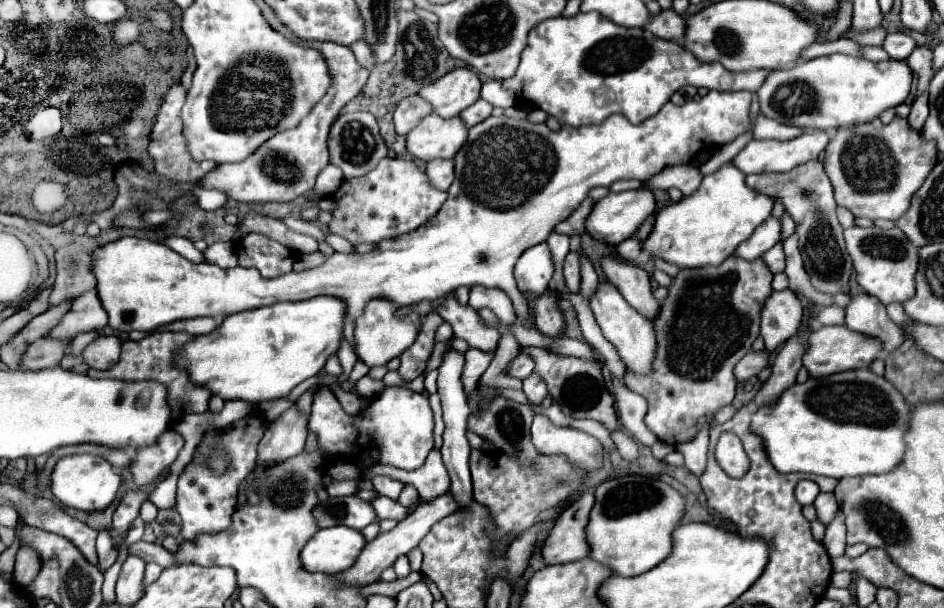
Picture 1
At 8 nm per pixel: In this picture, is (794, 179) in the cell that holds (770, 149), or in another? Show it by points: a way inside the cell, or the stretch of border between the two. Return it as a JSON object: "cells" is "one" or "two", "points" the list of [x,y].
{"cells":"two","points":[[746,175],[758,173],[786,172],[792,170],[794,167],[797,167],[799,164],[804,164],[805,162],[810,162],[811,160],[818,159]]}

